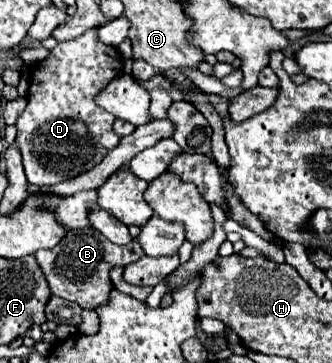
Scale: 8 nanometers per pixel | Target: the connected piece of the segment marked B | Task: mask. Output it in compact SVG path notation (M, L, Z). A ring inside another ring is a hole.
M95 228L69 230L65 234L65 240L61 240L55 248L39 250L35 254L37 264L45 272L45 280L49 280L51 294L77 302L81 308L89 308L89 310L93 310L93 308L105 304L105 300L109 300L109 290L113 288L111 280L109 280L109 270L115 264L127 266L141 256L143 256L143 250L137 240L133 240L127 246L117 246L117 244L105 240L105 236L101 236L101 232L97 232Z

